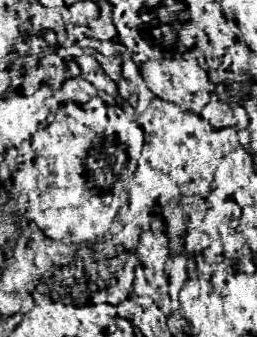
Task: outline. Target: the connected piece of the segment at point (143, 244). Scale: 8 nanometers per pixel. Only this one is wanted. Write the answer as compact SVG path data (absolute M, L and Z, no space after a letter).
M144 231L138 241L138 259L142 267L164 271L166 261L170 259L168 237L162 231Z

